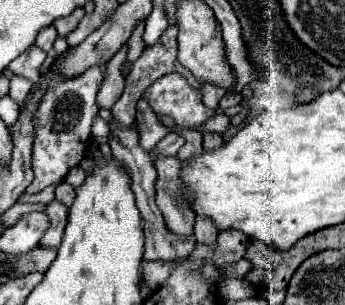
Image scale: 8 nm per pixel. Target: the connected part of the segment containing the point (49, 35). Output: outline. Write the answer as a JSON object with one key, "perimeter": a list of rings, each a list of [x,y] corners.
{"perimeter":[[[48,26],[48,28],[44,28],[44,30],[38,34],[36,44],[40,44],[40,48],[42,48],[44,52],[48,52],[48,50],[52,48],[52,44],[54,44],[56,38],[58,38],[58,34],[56,34],[54,26]]]}

